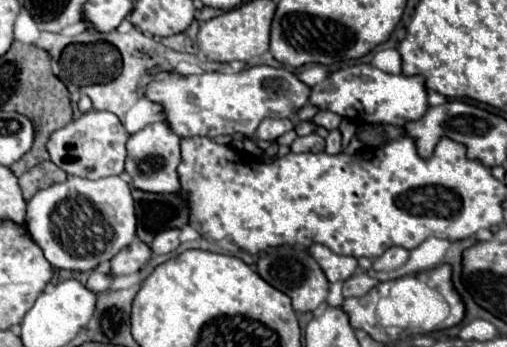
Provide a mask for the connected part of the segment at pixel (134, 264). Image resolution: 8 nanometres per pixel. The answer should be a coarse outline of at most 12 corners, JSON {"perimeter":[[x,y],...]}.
{"perimeter":[[140,239],[110,259],[110,275],[140,271],[152,251]]}

